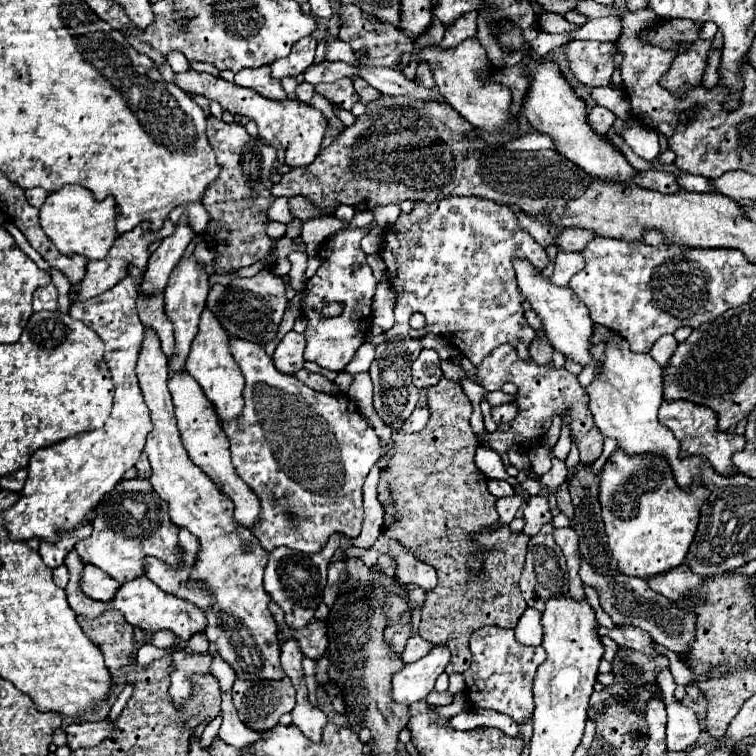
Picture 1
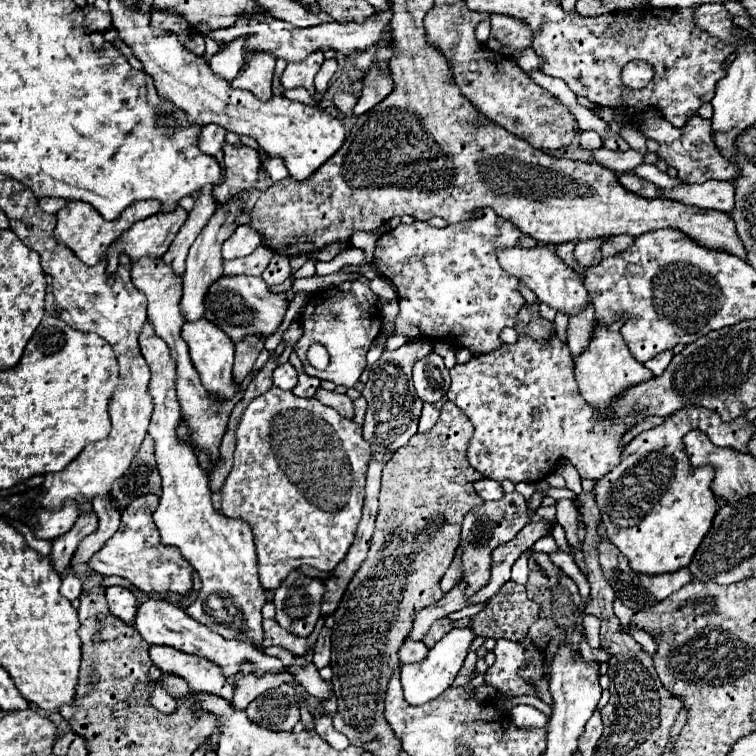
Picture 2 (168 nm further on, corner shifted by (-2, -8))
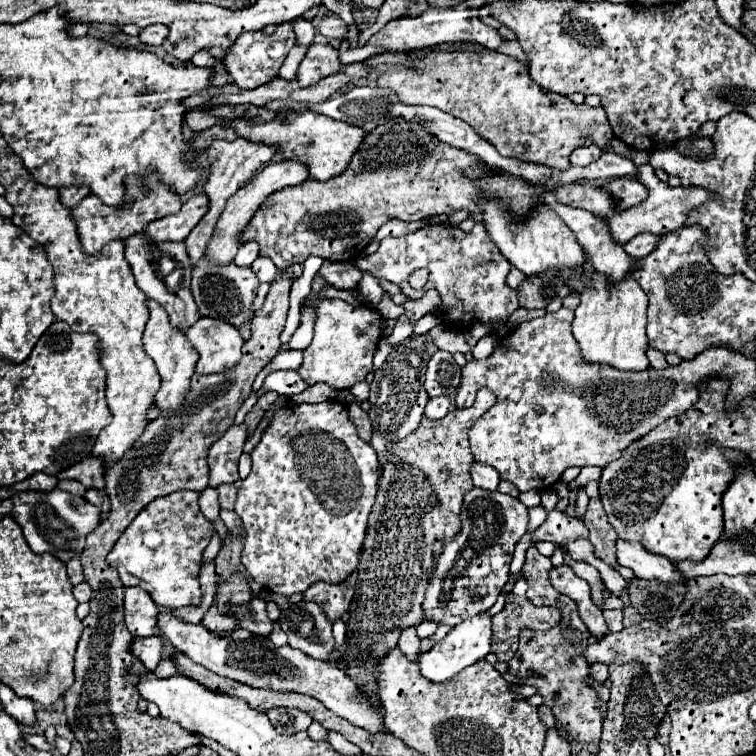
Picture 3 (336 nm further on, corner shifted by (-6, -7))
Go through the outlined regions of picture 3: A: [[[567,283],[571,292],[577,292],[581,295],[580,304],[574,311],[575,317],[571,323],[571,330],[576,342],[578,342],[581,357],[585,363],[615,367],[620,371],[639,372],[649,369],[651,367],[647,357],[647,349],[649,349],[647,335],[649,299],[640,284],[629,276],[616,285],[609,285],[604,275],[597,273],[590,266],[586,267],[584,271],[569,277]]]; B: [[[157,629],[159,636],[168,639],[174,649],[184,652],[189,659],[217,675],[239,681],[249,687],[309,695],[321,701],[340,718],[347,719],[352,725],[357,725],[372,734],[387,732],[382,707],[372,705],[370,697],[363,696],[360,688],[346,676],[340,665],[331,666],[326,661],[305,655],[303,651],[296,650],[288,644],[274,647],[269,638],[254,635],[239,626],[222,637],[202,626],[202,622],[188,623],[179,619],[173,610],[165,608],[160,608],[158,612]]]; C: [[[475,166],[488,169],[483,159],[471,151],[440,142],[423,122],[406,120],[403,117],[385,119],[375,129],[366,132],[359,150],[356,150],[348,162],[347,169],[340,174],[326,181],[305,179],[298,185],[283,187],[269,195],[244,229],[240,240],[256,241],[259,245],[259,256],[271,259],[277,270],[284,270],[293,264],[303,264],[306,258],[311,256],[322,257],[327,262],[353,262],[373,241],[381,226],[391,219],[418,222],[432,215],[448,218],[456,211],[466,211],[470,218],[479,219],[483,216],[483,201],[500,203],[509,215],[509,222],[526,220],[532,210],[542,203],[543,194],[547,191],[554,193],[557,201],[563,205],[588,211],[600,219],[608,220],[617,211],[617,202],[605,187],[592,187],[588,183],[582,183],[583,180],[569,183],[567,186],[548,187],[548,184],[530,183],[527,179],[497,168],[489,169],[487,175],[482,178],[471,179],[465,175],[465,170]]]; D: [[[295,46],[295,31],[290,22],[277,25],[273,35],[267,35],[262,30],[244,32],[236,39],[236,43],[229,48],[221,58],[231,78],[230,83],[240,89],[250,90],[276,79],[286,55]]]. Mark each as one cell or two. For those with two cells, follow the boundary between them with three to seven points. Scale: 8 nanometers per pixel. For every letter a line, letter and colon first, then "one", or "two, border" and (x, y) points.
A: one
B: one
C: one
D: one

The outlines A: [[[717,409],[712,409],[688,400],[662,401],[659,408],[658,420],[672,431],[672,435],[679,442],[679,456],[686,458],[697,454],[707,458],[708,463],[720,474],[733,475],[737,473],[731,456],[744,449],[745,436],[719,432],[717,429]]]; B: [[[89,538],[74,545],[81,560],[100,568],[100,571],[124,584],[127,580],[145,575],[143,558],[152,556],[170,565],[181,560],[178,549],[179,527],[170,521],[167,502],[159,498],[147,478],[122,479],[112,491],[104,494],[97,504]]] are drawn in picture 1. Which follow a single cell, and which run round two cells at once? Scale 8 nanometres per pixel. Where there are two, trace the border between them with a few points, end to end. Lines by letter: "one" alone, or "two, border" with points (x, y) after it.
A: one
B: one

